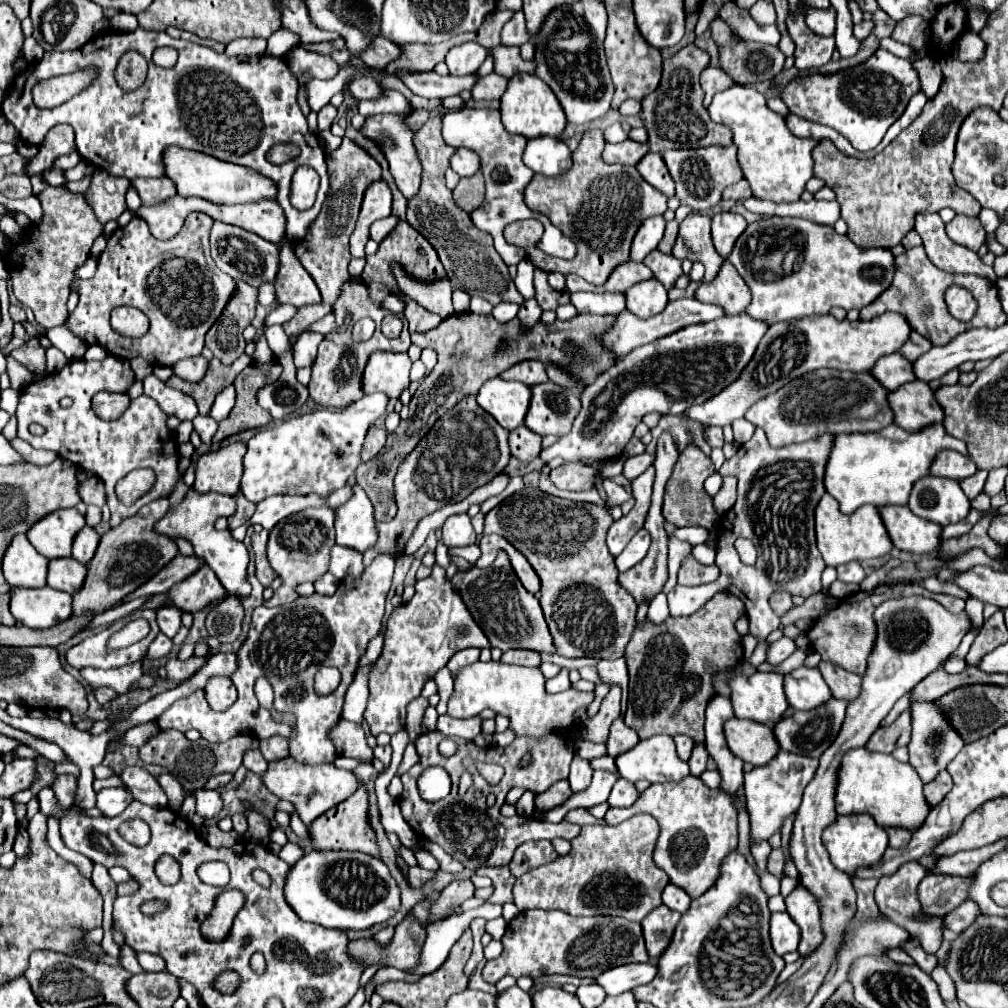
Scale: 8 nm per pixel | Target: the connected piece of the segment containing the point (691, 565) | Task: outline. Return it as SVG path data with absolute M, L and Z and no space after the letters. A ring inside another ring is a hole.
M688 557L678 573L678 583L680 585L704 585L704 583L716 581L716 577L720 577L720 569L716 569L716 565L706 567L694 561L692 557Z

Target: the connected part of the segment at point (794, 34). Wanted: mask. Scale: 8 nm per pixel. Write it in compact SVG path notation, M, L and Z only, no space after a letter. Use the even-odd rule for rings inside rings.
M798 7L796 17L786 19L788 33L796 45L794 59L796 59L796 69L798 71L814 71L826 65L832 57L834 51L834 37L820 37L816 35L806 23L802 9Z

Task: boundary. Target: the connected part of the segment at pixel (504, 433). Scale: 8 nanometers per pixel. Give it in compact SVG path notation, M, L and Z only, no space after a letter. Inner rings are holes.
M476 395L464 397L448 413L444 413L436 425L420 439L416 449L404 457L400 469L394 477L394 497L398 503L398 513L390 523L380 523L380 539L376 547L363 553L363 564L368 566L381 553L389 554L396 561L404 557L408 539L412 537L416 525L440 507L462 501L474 489L490 483L496 475L504 473L510 461L508 429L498 425L498 421L488 415L476 403Z

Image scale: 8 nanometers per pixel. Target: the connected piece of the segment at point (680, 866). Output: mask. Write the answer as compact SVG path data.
M688 775L678 783L650 785L640 793L632 807L610 807L604 821L606 825L618 825L622 819L630 819L634 813L650 813L658 819L660 837L656 843L654 861L666 871L670 881L684 887L692 899L700 897L716 881L722 859L738 845L734 797L720 787L710 789L700 777L694 775Z

